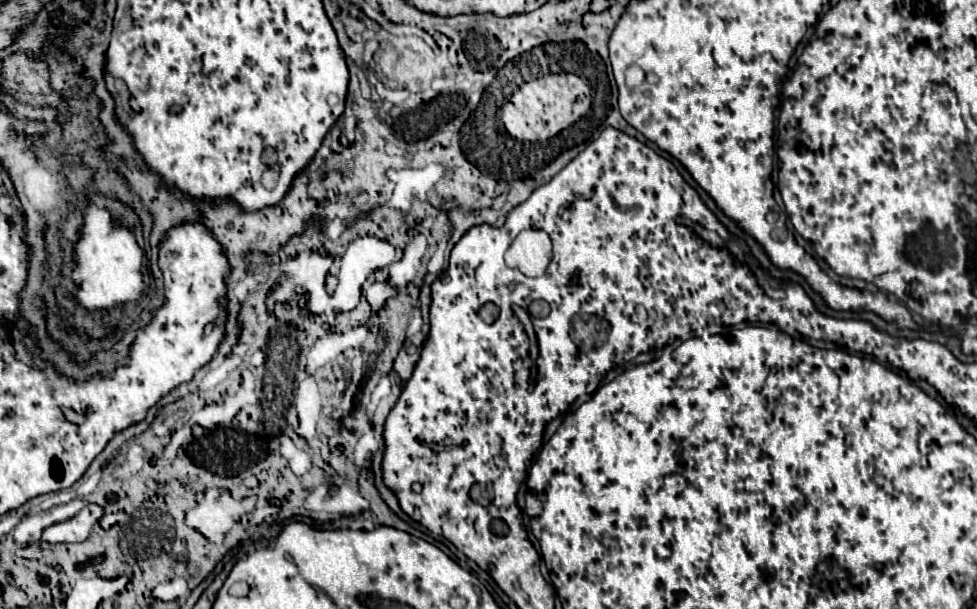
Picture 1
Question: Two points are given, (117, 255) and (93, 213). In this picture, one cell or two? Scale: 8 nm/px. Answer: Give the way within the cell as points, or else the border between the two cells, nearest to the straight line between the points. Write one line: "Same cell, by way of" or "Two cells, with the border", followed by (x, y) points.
Same cell, by way of (108, 245)

